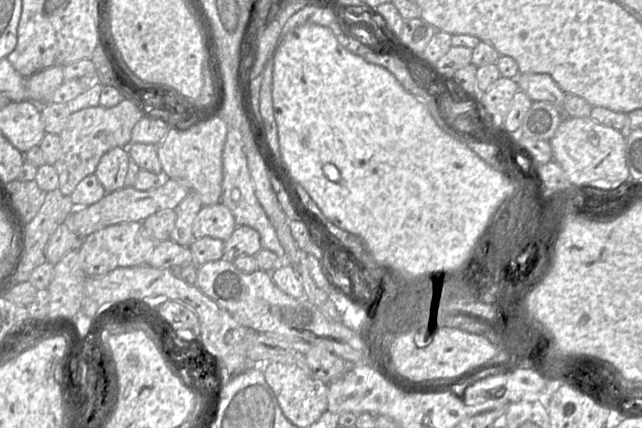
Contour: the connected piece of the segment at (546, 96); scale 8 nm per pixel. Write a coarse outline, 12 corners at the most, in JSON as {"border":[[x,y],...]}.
{"border":[[523,73],[515,80],[533,102],[563,113],[565,92],[550,75]]}

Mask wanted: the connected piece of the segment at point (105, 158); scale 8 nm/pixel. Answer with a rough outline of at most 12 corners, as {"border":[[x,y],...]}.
{"border":[[127,147],[101,157],[94,175],[106,192],[125,187]]}

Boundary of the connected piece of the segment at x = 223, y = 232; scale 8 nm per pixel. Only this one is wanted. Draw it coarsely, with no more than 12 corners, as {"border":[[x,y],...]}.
{"border":[[221,202],[204,205],[193,222],[194,239],[227,240],[237,227]]}

